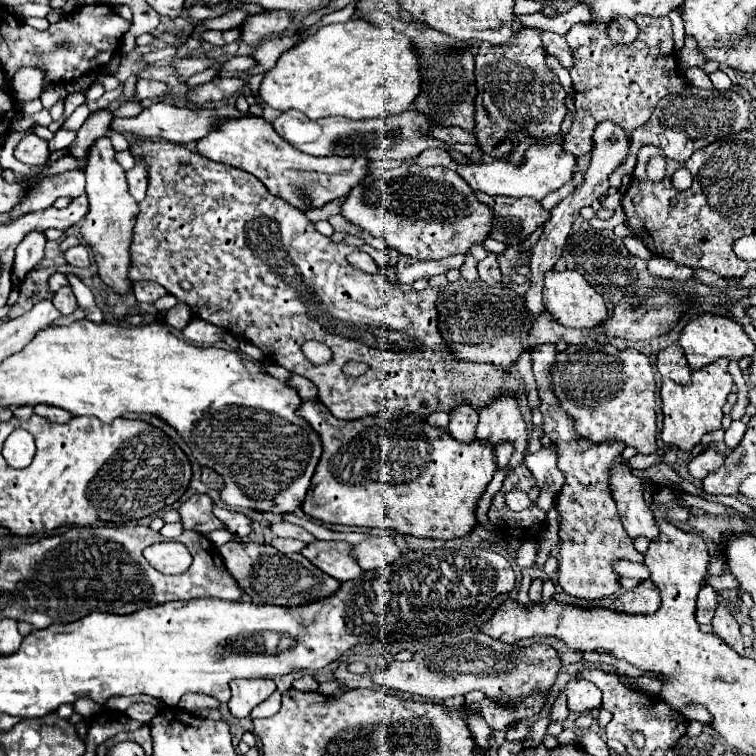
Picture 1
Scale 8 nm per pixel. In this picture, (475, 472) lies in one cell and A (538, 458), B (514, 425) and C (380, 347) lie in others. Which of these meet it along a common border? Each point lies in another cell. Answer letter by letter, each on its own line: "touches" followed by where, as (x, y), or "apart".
A: apart
B: touches (485, 441)
C: touches (367, 415)

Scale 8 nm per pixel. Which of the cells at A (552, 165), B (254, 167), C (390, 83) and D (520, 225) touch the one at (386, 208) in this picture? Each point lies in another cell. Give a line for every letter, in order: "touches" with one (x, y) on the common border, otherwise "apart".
A: touches (465, 181)
B: touches (359, 183)
C: apart
D: touches (489, 210)

